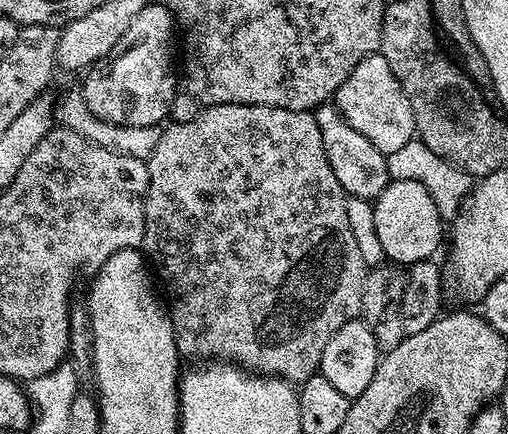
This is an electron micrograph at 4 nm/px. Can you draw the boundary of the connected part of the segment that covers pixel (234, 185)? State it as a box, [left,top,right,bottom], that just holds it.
[143,105,367,383]

